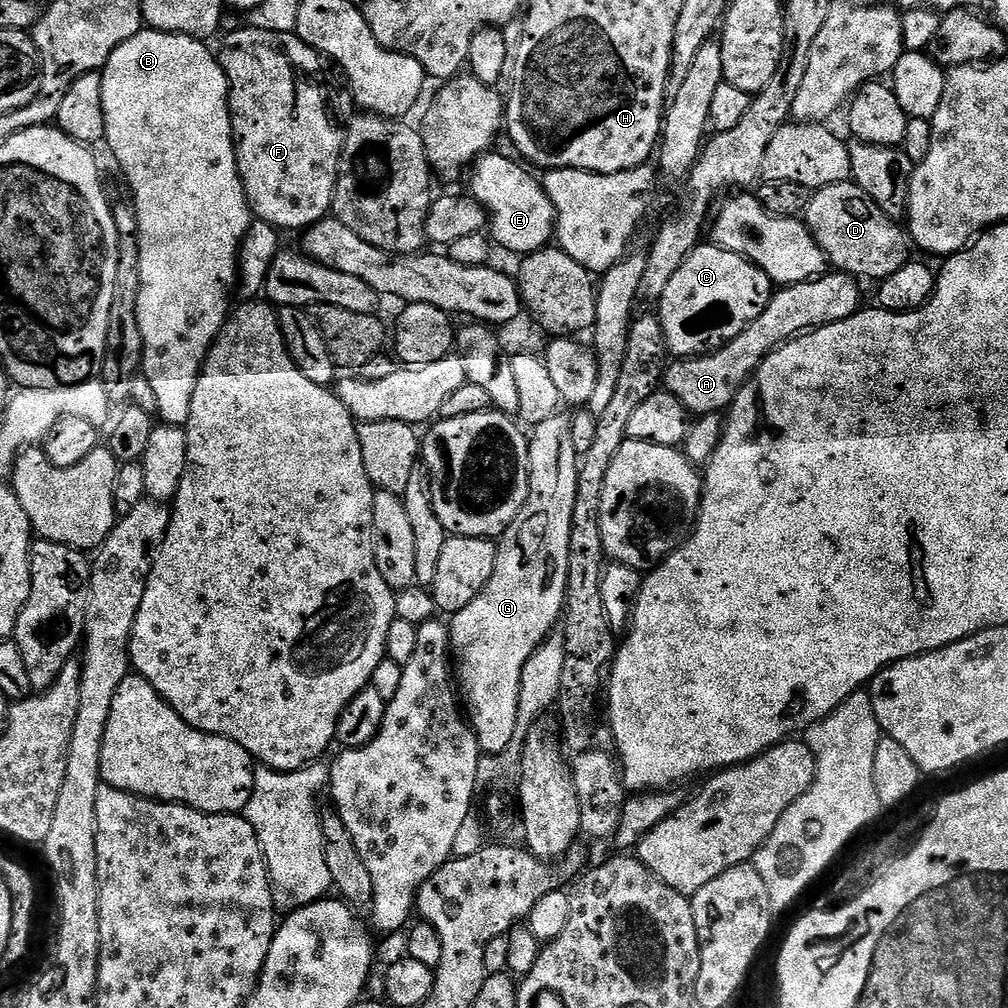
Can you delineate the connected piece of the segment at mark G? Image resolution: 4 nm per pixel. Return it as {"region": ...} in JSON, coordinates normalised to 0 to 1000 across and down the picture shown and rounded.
{"region":[[[553,411],[527,426],[524,433],[524,489],[522,490],[522,498],[518,502],[518,506],[514,506],[510,518],[506,518],[506,522],[501,526],[500,531],[495,533],[492,545],[492,561],[490,562],[490,569],[486,573],[486,577],[482,577],[482,581],[476,586],[474,593],[470,593],[470,597],[466,597],[466,601],[462,601],[458,606],[451,608],[446,615],[450,671],[454,676],[454,687],[458,691],[458,702],[462,707],[464,717],[467,718],[470,728],[474,732],[477,747],[485,750],[494,749],[495,746],[502,744],[502,740],[505,739],[510,727],[510,718],[514,711],[515,678],[518,677],[519,662],[522,657],[526,656],[526,651],[534,645],[536,639],[557,618],[560,610],[560,594],[562,593],[562,581],[563,580],[563,555],[565,554],[565,526],[567,525],[567,515],[569,514],[569,490],[573,490],[573,470],[575,469],[569,438],[565,435],[566,422],[566,416],[563,412],[560,414],[560,411]]]}

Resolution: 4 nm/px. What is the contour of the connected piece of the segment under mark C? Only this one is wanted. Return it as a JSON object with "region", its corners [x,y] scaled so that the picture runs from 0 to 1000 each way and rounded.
{"region":[[[696,240],[673,264],[673,272],[665,276],[653,299],[653,313],[663,348],[668,354],[703,353],[720,343],[764,300],[768,289],[766,277],[748,260],[736,256],[705,240]]]}

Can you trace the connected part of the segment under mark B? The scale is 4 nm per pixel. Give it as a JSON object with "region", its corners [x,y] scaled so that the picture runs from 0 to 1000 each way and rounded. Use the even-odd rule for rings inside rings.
{"region":[[[140,30],[133,34],[103,63],[101,68],[101,109],[105,113],[105,129],[103,139],[111,150],[113,158],[119,162],[123,175],[127,178],[127,187],[131,189],[130,201],[135,207],[137,220],[137,237],[139,240],[139,271],[141,284],[137,288],[137,325],[141,331],[141,371],[150,380],[154,392],[157,394],[157,413],[164,421],[176,423],[186,422],[188,415],[188,399],[192,399],[192,383],[196,383],[196,375],[202,366],[202,357],[206,348],[213,341],[216,331],[222,326],[226,318],[226,293],[233,291],[236,286],[238,273],[238,247],[244,235],[246,226],[251,220],[250,208],[246,204],[246,197],[240,185],[240,177],[234,160],[234,139],[230,136],[230,114],[226,108],[226,78],[220,69],[215,53],[206,49],[207,45],[190,36],[178,36],[172,32],[156,32],[154,30]]]}

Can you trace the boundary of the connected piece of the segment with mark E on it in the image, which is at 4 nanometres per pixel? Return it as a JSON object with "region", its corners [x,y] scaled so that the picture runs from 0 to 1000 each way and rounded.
{"region":[[[492,149],[477,155],[469,164],[466,173],[466,193],[484,210],[486,234],[495,245],[497,242],[502,249],[516,250],[515,252],[535,250],[537,246],[543,246],[549,241],[552,209],[539,182],[533,176],[531,179],[523,171],[525,168],[515,158],[512,159],[495,155]]]}

